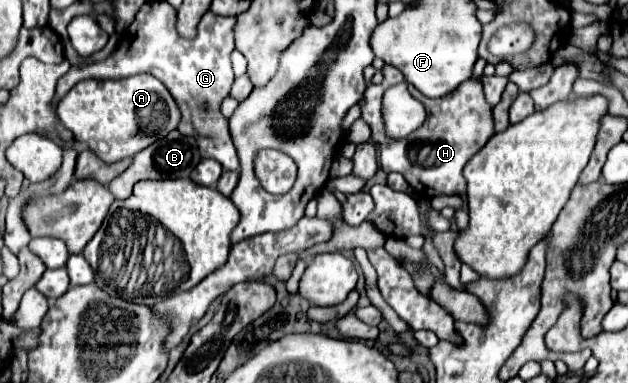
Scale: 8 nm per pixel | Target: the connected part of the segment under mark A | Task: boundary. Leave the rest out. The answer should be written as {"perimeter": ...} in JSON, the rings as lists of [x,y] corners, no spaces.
{"perimeter":[[[136,74],[122,80],[82,80],[58,102],[56,114],[64,128],[74,134],[76,142],[86,144],[98,158],[108,164],[138,154],[158,138],[172,132],[180,122],[180,110],[176,102],[172,100],[166,86],[152,74]]]}

